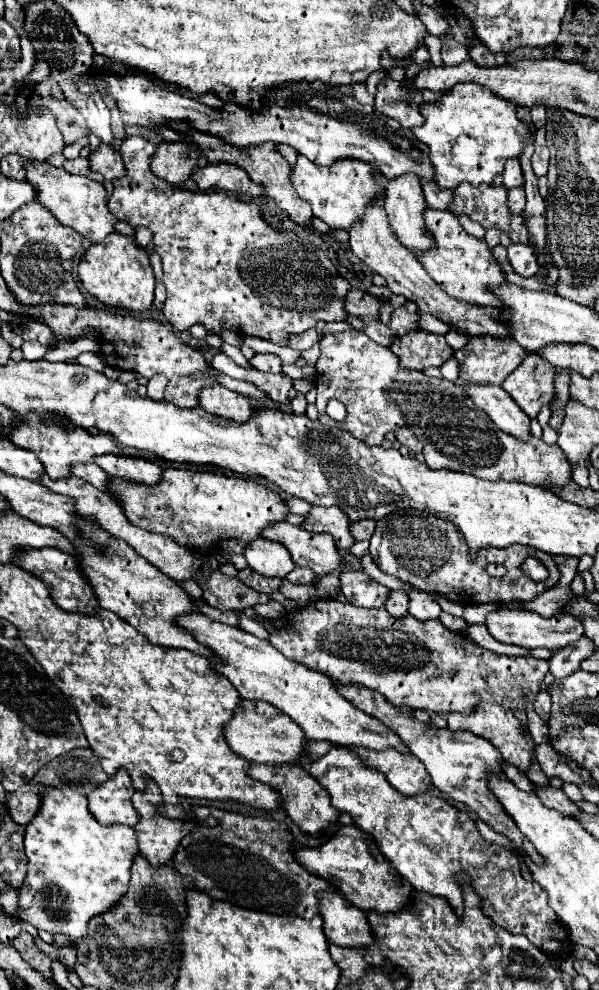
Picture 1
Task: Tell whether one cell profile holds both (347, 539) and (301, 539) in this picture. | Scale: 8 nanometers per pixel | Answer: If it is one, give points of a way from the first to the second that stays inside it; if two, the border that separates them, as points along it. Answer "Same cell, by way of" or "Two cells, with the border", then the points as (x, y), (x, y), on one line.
Two cells, with the border (303, 527), (305, 530), (311, 532), (329, 533), (331, 536), (334, 536), (334, 543), (336, 544), (337, 550), (342, 555)

